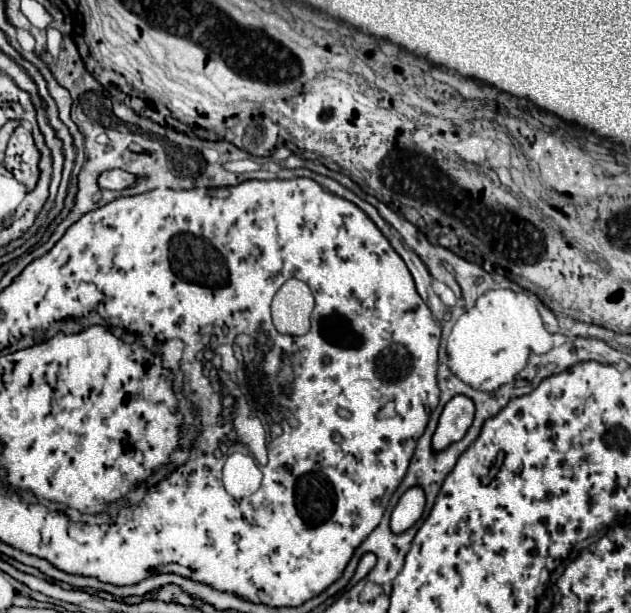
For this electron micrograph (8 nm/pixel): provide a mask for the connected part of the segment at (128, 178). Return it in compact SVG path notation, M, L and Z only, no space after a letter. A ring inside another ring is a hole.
M111 169L111 171L103 171L99 177L97 177L97 185L101 189L125 189L129 187L131 183L135 183L135 177L123 169Z

